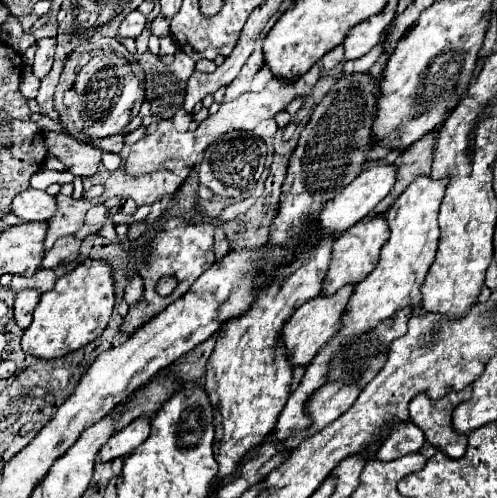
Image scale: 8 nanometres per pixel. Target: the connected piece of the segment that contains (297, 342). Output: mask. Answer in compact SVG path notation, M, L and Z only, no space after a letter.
M346 284L330 296L320 294L316 298L308 300L306 304L302 304L298 308L298 312L286 322L286 326L282 328L282 340L286 344L288 360L292 362L292 366L298 366L298 364L308 366L312 362L312 358L318 354L318 350L332 340L332 336L342 326L342 316L346 312L346 304L348 304L348 298L352 296L352 292L354 292L354 284Z

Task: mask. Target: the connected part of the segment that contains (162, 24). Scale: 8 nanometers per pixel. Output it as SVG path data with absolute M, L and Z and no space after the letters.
M158 16L158 18L152 20L150 32L152 32L152 36L156 36L156 38L164 38L164 36L170 34L170 22L168 22L164 16Z

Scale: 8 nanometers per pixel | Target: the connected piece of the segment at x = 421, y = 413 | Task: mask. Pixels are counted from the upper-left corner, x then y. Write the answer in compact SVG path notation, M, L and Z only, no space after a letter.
M464 388L464 390L450 390L446 396L442 396L440 400L432 400L428 394L416 394L412 400L410 400L410 420L424 432L426 440L436 446L440 452L444 452L448 458L460 458L464 456L466 452L466 436L464 434L458 434L452 430L452 410L462 402L462 400L468 400L468 396L472 394L472 388Z

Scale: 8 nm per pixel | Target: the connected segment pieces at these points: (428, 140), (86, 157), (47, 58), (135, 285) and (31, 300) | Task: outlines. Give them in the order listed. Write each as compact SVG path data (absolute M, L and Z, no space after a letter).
M438 128L434 132L428 132L428 136L422 136L422 140L414 142L406 152L396 160L398 166L398 176L396 176L396 186L390 192L390 200L384 198L376 208L374 214L384 214L388 206L392 206L394 196L398 196L418 174L428 174L432 166L432 154L438 138Z
M50 132L44 136L44 146L50 154L54 154L74 176L92 176L96 174L98 166L100 166L100 156L102 150L92 146L92 144L84 144L78 142L74 138L70 138L64 132Z
M42 38L38 40L38 50L36 50L36 58L34 58L34 66L32 72L36 78L44 78L54 62L54 48L56 48L56 40L54 38Z
M132 276L126 290L124 290L124 300L128 302L128 306L134 306L142 300L142 292L144 292L144 284L142 284L142 278L140 276Z
M26 288L16 294L14 300L14 320L24 330L32 322L32 312L40 300L40 292L34 288Z

